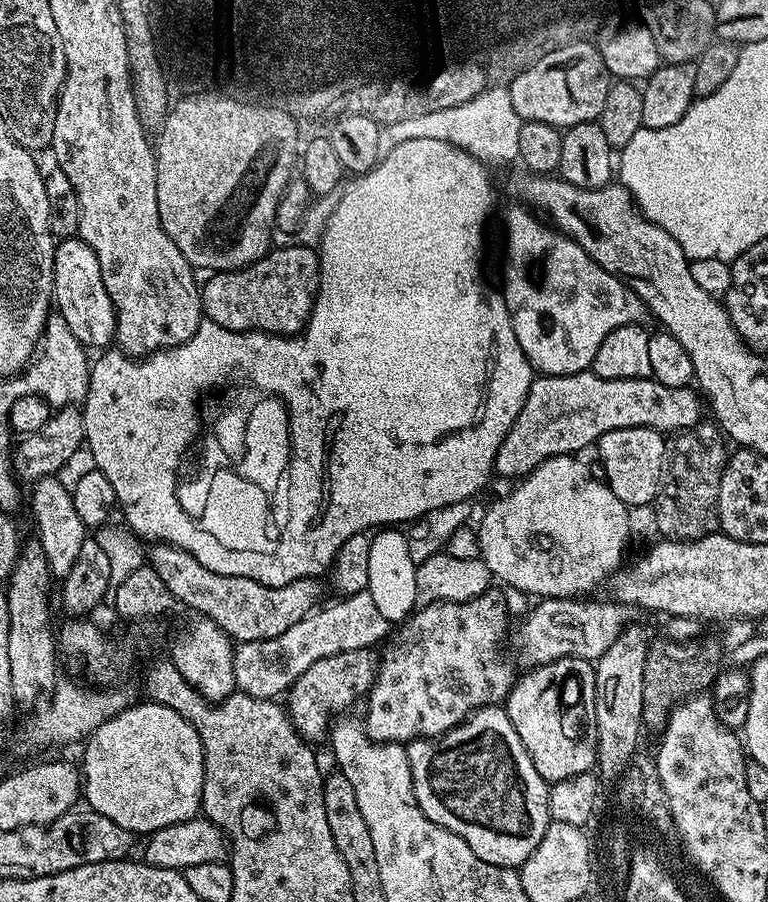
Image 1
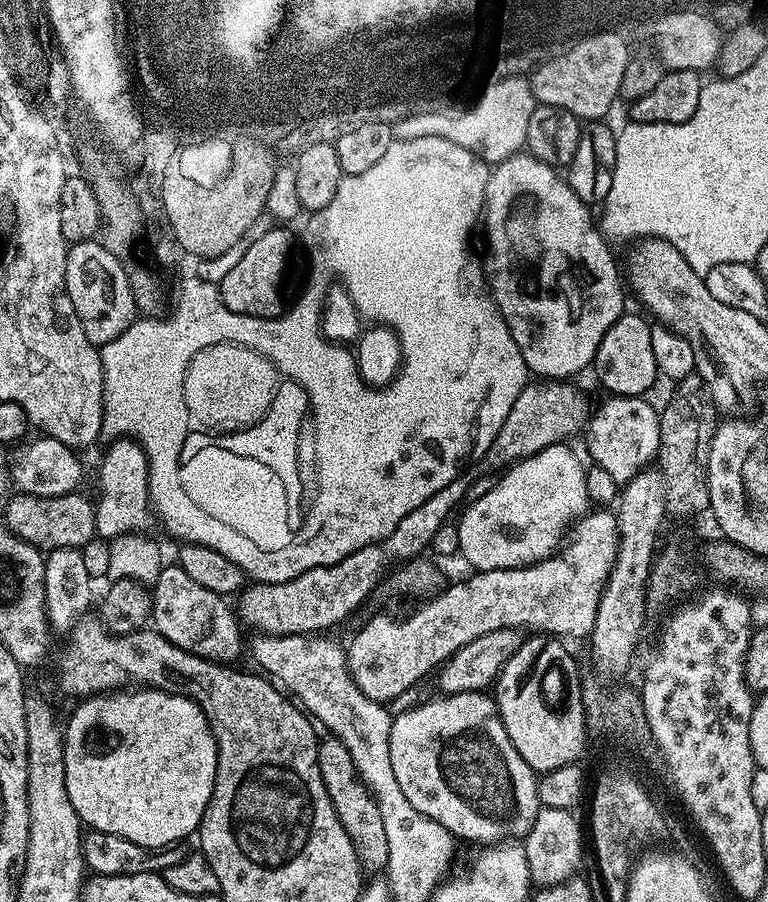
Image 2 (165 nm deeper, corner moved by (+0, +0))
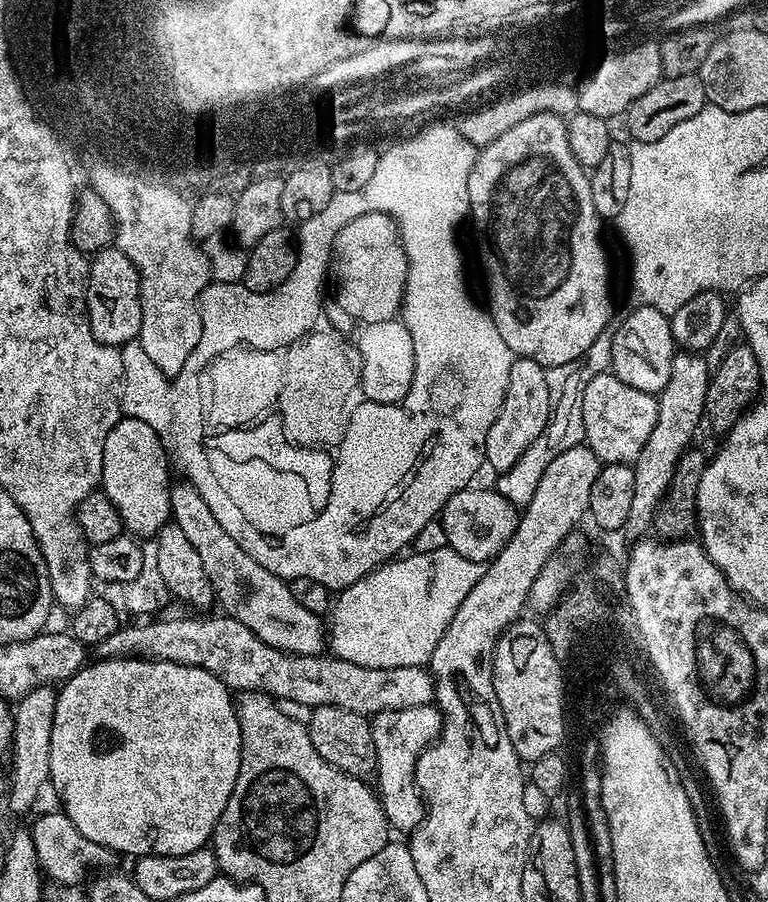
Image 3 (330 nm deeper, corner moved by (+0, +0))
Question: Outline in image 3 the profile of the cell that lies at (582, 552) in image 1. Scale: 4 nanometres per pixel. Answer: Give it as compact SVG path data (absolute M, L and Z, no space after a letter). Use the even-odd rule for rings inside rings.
M469 486L455 492L444 503L442 519L448 547L462 554L462 558L470 558L474 562L484 564L492 561L504 549L506 542L510 542L516 530L518 508L499 490L492 489L491 492L488 488L476 487Z

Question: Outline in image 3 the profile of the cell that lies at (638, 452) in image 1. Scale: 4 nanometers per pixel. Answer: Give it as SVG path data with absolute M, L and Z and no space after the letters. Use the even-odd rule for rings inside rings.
M611 371L600 372L590 378L590 386L586 386L586 398L582 398L582 436L588 448L604 464L632 464L646 446L646 438L650 438L650 430L654 430L656 421L657 397L650 392L634 390L634 386L626 386Z

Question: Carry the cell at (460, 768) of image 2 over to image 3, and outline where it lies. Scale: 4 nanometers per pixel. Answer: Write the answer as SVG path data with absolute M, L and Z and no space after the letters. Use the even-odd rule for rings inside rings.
M435 703L423 704L422 706L410 706L406 710L390 710L389 712L377 712L370 720L372 733L374 734L374 748L376 750L376 770L380 788L378 795L380 805L389 825L393 829L401 828L405 834L411 833L420 827L420 823L426 815L426 801L416 784L416 763L425 750L436 743L440 732L444 729L444 717L441 709Z

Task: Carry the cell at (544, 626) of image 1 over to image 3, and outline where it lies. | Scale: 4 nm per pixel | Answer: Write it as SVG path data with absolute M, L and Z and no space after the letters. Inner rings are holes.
M219 614L213 620L162 620L140 622L138 626L122 626L114 634L93 645L95 657L102 660L140 657L150 660L165 660L182 666L194 666L214 674L229 689L240 692L265 692L277 701L289 700L309 704L313 708L323 704L342 706L342 710L354 710L366 717L377 712L406 710L410 706L433 703L436 694L436 680L427 667L406 666L405 668L367 668L339 658L326 660L324 656L298 656L294 652L283 652L274 646L266 646L258 634L254 634L242 622L227 614Z

